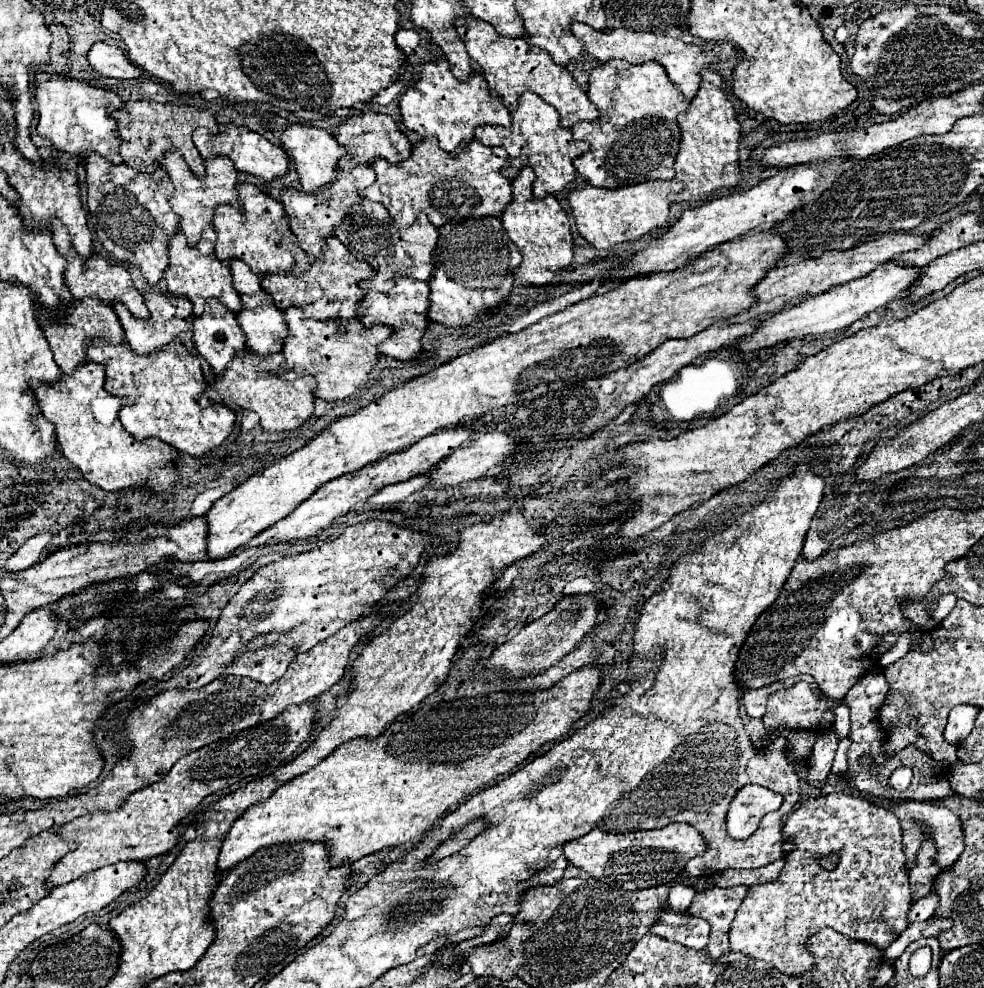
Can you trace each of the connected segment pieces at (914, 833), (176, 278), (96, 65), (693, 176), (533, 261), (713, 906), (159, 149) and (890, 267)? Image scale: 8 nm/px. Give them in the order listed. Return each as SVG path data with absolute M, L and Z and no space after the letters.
M900 802L900 804L894 804L890 806L890 812L900 820L902 824L902 844L904 844L904 852L906 852L906 864L904 864L904 870L910 872L914 866L916 866L916 856L918 856L918 850L922 846L924 840L932 840L932 844L936 846L938 854L936 854L936 864L940 868L944 866L950 866L958 860L958 856L962 854L964 850L964 832L962 832L962 822L960 818L944 808L942 804L936 804L936 802Z
M208 228L208 232L204 232L204 236L200 238L200 244L196 244L196 248L188 246L186 236L182 232L178 232L170 240L170 252L168 252L170 266L164 272L164 280L166 280L168 292L172 292L176 296L186 296L194 304L194 316L200 316L204 312L204 302L208 298L216 298L232 314L238 314L242 310L242 298L234 290L234 286L232 286L232 272L230 272L230 268L220 264L216 260L216 256L214 256L214 242L216 242L214 228Z
M96 42L88 50L86 56L88 56L90 66L96 72L100 72L102 76L110 76L110 78L116 78L116 80L142 76L142 70L138 70L118 46L110 46L106 42Z
M702 72L700 92L690 102L688 112L678 116L678 124L682 132L682 142L674 164L674 180L682 182L692 198L700 198L718 188L732 188L742 182L742 172L738 164L740 124L736 120L732 102L726 98L722 90L722 78L718 72Z
M532 168L520 170L520 176L512 182L514 198L502 214L502 226L508 232L510 240L518 246L518 252L522 254L522 264L514 276L532 286L544 286L550 284L562 268L568 268L572 264L574 240L570 234L568 216L554 196L548 196L544 200L532 200L534 178L536 176Z
M732 886L732 888L708 888L704 892L698 892L688 908L692 916L704 918L712 930L710 930L710 944L704 948L706 956L712 960L718 960L720 956L730 952L728 944L728 930L736 916L736 910L740 908L742 900L748 894L748 886Z
M138 100L138 102L128 102L124 108L114 112L114 118L118 122L120 130L120 156L124 162L144 174L152 174L160 168L164 162L164 154L168 152L182 152L182 158L186 160L188 168L200 178L206 178L206 168L200 152L194 146L192 132L200 126L206 126L210 132L218 132L218 124L214 116L208 110L198 110L194 106L180 106L180 104L158 104L150 100Z
M886 262L880 264L876 270L872 270L868 276L852 280L848 284L840 284L830 288L824 294L806 298L802 304L794 306L794 308L786 308L780 310L778 314L774 314L772 318L768 318L764 322L764 328L760 328L760 332L754 332L752 336L738 340L736 348L744 350L744 352L752 352L756 348L766 348L766 346L774 346L776 342L784 342L796 336L804 336L804 334L820 334L820 332L834 332L834 330L844 330L848 328L852 322L860 320L862 316L866 316L868 312L888 306L890 302L898 300L900 294L908 292L912 288L912 284L916 284L920 276L920 268L916 266L902 266L896 262Z

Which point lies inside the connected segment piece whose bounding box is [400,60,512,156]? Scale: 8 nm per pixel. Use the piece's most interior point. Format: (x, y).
(437, 105)

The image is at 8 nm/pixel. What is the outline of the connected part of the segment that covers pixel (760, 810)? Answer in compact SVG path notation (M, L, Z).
M756 784L740 788L728 808L728 836L736 840L746 840L758 829L762 818L768 812L778 809L782 801L780 794Z

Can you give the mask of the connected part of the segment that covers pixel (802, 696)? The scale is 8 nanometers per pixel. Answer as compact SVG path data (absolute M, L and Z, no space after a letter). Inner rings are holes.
M798 682L792 688L782 688L780 692L772 694L768 698L768 708L766 708L766 714L764 714L764 728L768 730L766 738L778 726L792 728L792 730L812 730L812 732L822 732L822 730L830 728L832 722L834 722L834 714L830 710L830 706L834 702L836 700L832 700L832 698L818 698L818 696L814 696L806 682Z

